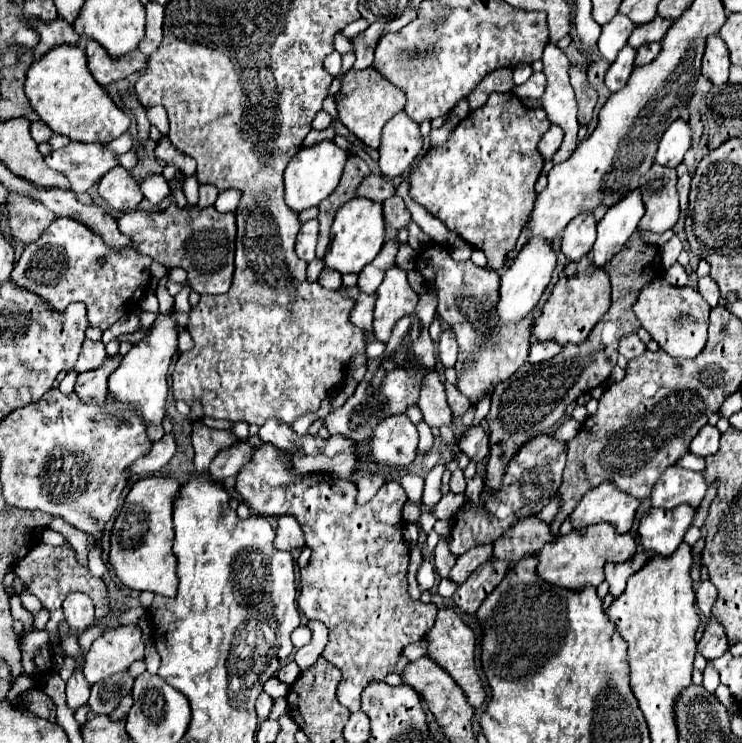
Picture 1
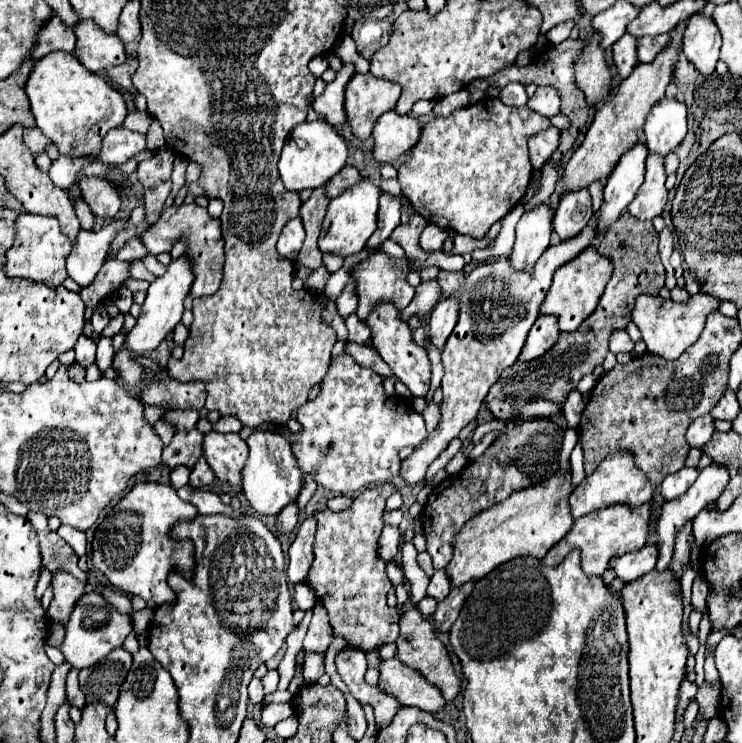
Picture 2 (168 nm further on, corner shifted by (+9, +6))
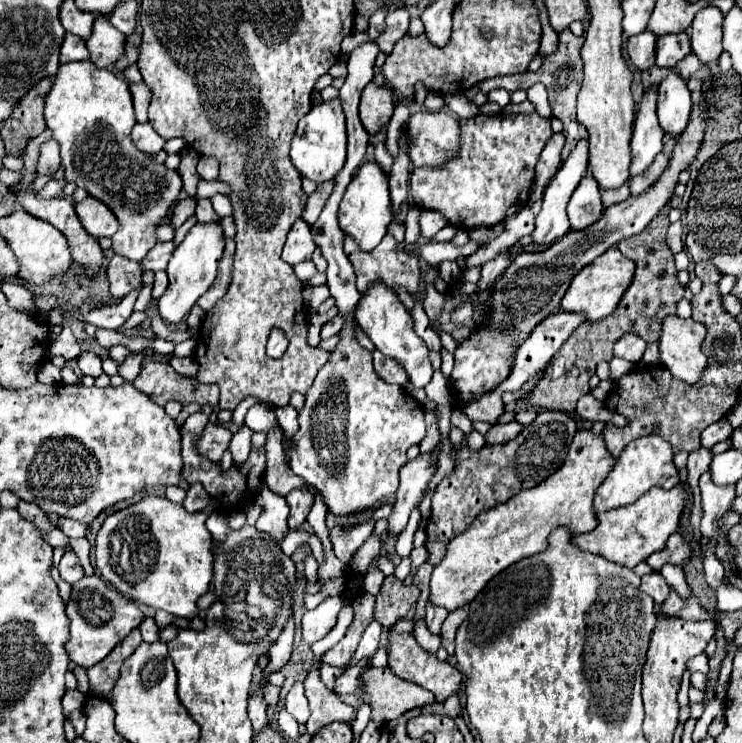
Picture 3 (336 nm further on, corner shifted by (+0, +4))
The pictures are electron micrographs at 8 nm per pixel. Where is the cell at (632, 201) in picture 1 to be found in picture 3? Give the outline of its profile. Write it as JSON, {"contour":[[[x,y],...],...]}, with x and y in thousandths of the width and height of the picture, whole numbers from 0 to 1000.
{"contour":[[[879,114],[876,120],[868,122],[865,136],[860,139],[854,182],[852,182],[849,236],[868,233],[871,225],[881,217],[881,211],[892,203],[895,176],[884,160],[884,122],[887,117]]]}

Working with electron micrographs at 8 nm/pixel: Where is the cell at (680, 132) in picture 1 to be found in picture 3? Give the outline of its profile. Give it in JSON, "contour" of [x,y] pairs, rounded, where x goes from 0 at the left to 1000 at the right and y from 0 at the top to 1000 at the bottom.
{"contour":[[[903,96],[892,106],[889,122],[887,122],[889,171],[900,182],[908,182],[908,184],[916,182],[927,168],[930,147],[933,147],[933,133],[930,133],[930,120],[925,109],[914,98]]]}

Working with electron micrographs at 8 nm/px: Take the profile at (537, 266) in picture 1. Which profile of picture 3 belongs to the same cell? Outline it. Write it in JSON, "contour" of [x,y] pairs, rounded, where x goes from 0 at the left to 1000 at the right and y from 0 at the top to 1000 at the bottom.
{"contour":[[[782,187],[776,192],[776,198],[771,201],[768,211],[755,222],[752,233],[736,249],[736,260],[733,260],[733,271],[730,271],[730,284],[722,292],[722,311],[717,314],[717,324],[720,327],[747,327],[747,324],[752,324],[757,316],[763,316],[768,311],[765,289],[763,289],[763,276],[765,276],[774,254],[779,252],[779,246],[790,238],[790,230],[792,230],[792,190]]]}

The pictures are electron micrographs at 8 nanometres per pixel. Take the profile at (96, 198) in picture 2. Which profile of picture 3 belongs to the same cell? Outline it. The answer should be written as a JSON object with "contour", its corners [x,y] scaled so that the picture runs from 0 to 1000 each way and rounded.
{"contour":[[[116,265],[113,271],[108,271],[102,276],[102,289],[111,300],[111,306],[127,319],[151,319],[159,308],[159,297],[156,292],[148,287],[146,279],[140,279],[132,268],[127,265]]]}

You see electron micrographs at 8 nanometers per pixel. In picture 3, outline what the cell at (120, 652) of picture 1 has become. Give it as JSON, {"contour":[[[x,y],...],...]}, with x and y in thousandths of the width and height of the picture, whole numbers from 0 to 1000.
{"contour":[[[113,774],[113,779],[97,787],[94,809],[89,809],[89,828],[97,836],[94,863],[89,865],[92,882],[102,895],[113,900],[121,900],[124,895],[135,892],[194,833],[186,814],[181,814],[164,798],[154,795],[132,774],[121,774],[121,777]]]}

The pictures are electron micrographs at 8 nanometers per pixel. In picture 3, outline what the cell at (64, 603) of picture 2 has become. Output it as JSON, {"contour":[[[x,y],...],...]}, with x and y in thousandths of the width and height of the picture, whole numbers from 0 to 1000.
{"contour":[[[97,739],[86,744],[84,755],[78,758],[78,769],[81,769],[81,777],[86,782],[94,782],[94,785],[102,785],[102,782],[108,782],[113,777],[113,766],[111,766],[111,760],[105,755],[105,747]]]}

